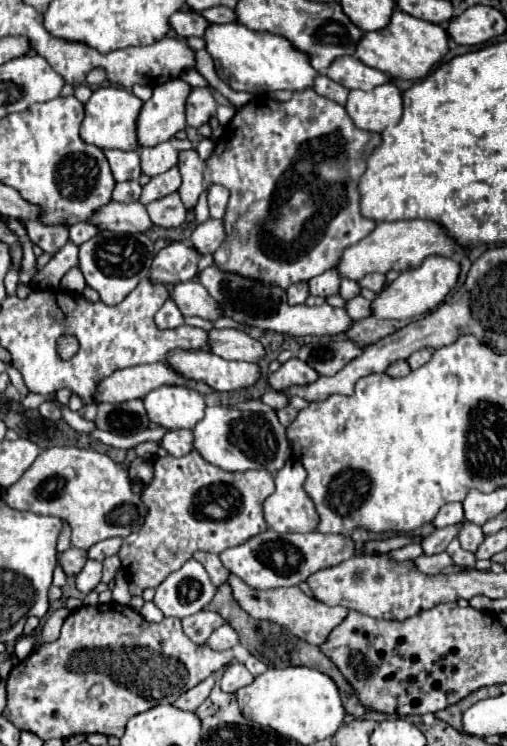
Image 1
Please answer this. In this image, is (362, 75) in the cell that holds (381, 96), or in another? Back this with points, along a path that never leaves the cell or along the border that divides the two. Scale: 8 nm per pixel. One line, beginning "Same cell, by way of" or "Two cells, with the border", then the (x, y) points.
Two cells, with the border (350, 91), (352, 89), (359, 89), (364, 91), (372, 90), (377, 86), (381, 86), (381, 84), (386, 84), (387, 82), (391, 81)

